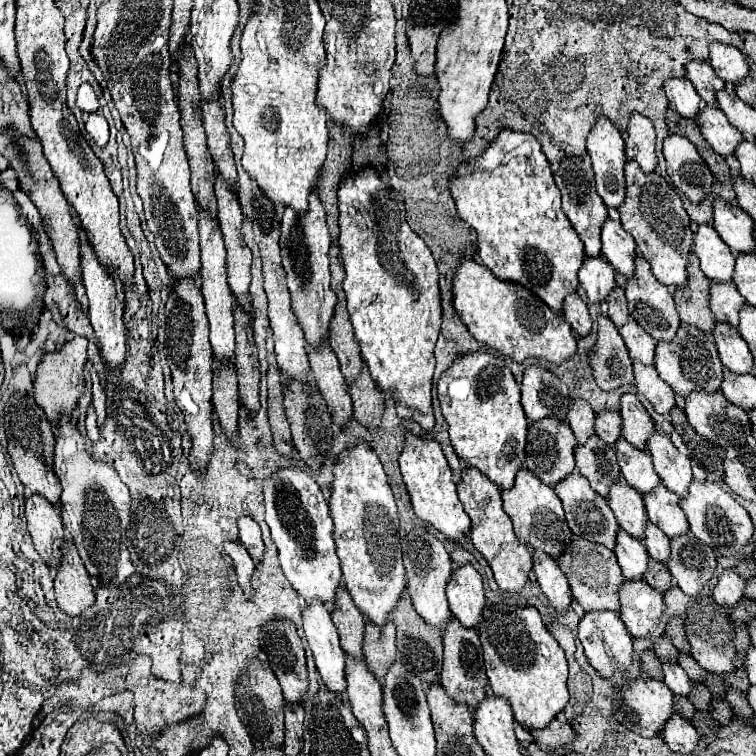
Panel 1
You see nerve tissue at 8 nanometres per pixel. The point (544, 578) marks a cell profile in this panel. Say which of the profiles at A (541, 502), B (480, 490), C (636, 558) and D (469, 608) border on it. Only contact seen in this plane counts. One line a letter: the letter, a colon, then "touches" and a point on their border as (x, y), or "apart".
A: touches (545, 553)
B: touches (532, 563)
C: apart
D: apart

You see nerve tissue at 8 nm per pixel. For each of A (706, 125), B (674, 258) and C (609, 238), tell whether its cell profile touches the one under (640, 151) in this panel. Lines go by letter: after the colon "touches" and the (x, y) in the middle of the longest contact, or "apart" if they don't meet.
A: apart
B: touches (639, 166)
C: apart

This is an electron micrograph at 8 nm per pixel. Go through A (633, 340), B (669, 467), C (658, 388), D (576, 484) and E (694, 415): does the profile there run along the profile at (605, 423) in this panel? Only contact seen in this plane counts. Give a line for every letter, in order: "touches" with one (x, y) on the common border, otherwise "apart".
A: apart
B: apart
C: apart
D: apart
E: apart

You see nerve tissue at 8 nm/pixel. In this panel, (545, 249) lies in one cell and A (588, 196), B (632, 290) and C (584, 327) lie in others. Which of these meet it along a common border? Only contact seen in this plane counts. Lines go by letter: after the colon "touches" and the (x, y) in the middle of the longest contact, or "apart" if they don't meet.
A: touches (567, 216)
B: apart
C: touches (565, 299)

